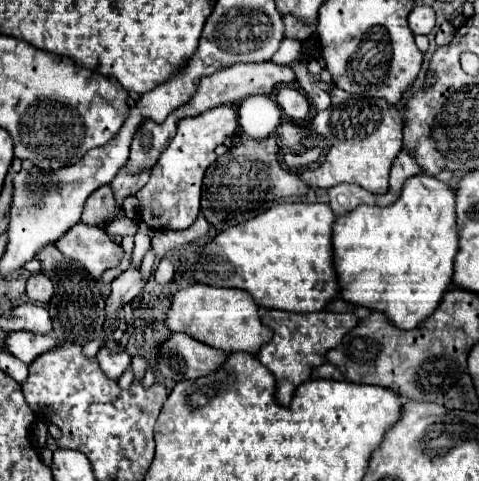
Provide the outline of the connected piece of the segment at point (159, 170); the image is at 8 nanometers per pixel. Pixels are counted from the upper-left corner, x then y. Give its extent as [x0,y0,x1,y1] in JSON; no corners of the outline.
[137,105,237,229]

